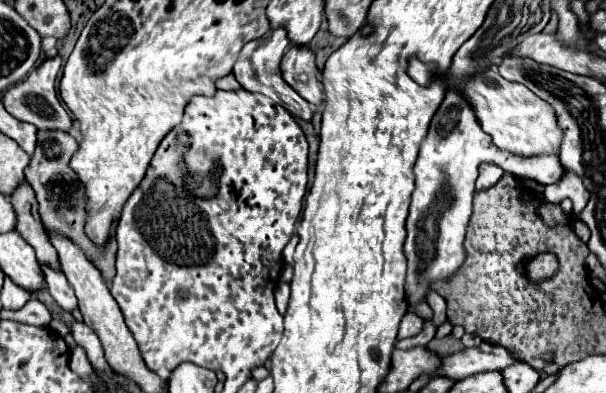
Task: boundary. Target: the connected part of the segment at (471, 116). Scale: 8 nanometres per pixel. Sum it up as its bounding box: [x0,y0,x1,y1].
[405,87,565,307]

